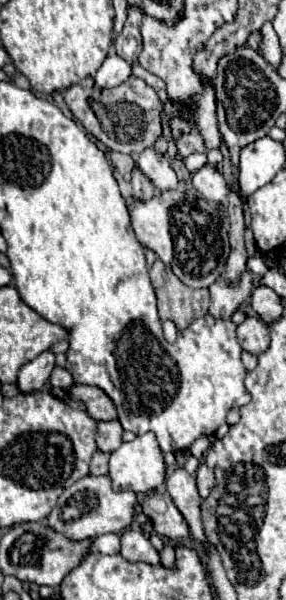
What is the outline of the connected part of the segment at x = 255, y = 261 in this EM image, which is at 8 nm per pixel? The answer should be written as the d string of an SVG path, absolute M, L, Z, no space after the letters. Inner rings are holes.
M251 256L249 260L247 260L247 268L251 270L251 272L255 272L257 276L263 276L269 268L267 268L267 264L263 262L263 258L261 256Z

